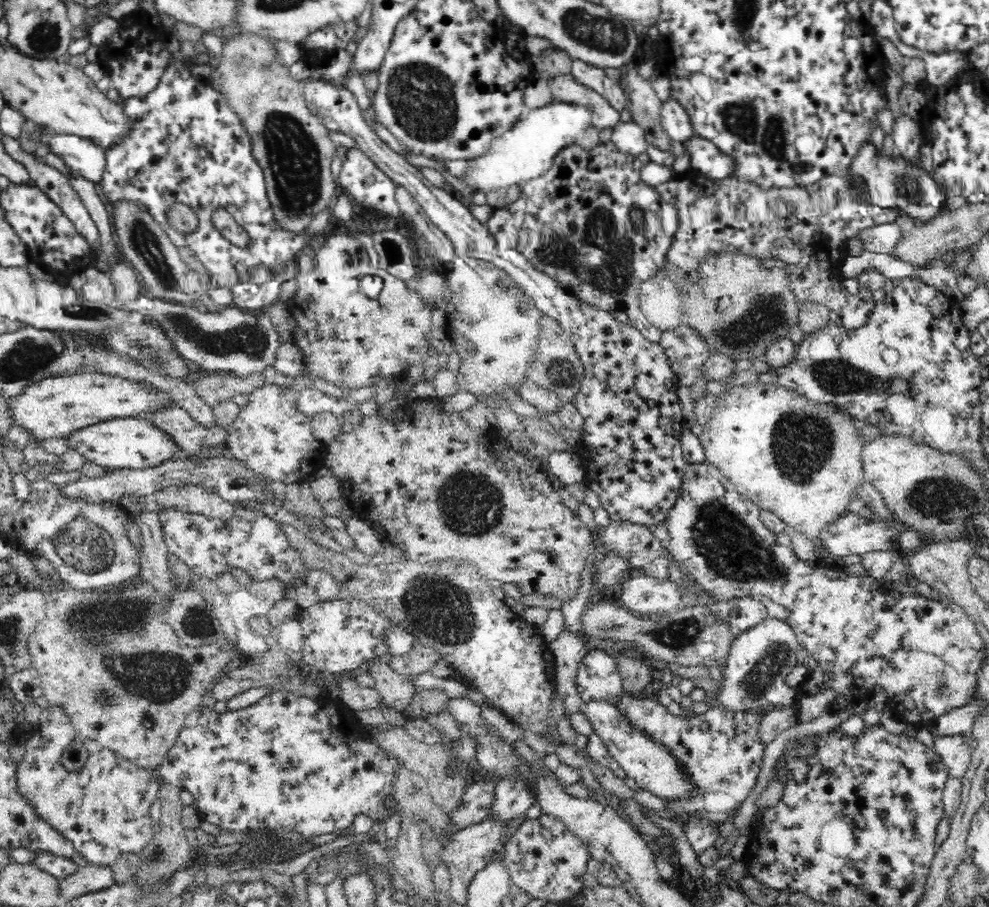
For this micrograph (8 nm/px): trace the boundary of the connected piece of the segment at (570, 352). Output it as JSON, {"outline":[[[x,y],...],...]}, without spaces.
{"outline":[[[544,315],[541,323],[539,353],[537,354],[537,361],[530,367],[529,380],[545,390],[573,401],[582,392],[582,381],[585,377],[583,362],[575,349],[575,344],[554,319]]]}

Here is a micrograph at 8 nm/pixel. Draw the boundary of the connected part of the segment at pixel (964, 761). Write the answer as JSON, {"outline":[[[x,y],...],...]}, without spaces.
{"outline":[[[934,736],[932,751],[940,757],[940,762],[946,767],[949,777],[960,779],[970,764],[968,739],[952,736]]]}

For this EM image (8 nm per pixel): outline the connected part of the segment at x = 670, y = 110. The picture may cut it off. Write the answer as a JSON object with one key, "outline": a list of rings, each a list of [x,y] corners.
{"outline":[[[670,99],[663,103],[661,124],[666,134],[674,141],[684,142],[693,137],[693,127],[686,110],[676,101]]]}

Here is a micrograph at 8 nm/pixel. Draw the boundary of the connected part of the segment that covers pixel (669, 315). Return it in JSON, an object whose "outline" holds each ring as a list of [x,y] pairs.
{"outline":[[[656,274],[647,278],[639,288],[641,309],[661,332],[681,324],[680,293],[672,279]]]}

